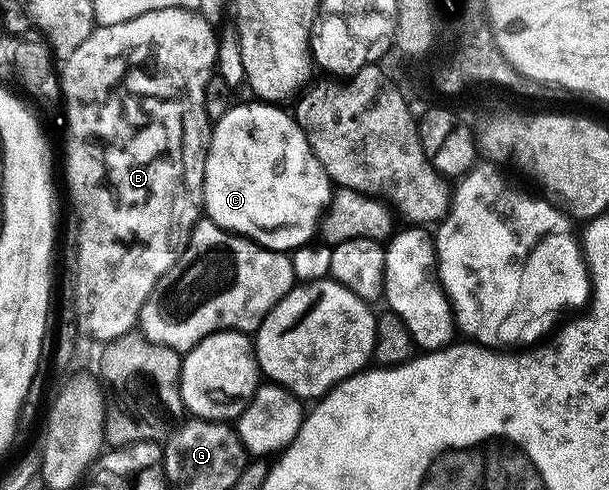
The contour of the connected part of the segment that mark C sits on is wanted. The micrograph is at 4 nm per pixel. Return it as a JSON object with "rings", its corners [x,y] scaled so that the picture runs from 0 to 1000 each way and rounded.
{"rings":[[[429,208],[420,214],[422,231],[411,241],[409,253],[396,253],[396,245],[388,233],[378,233],[360,241],[348,255],[343,271],[343,304],[337,308],[337,353],[333,355],[333,433],[342,447],[351,449],[361,465],[373,467],[374,473],[388,473],[391,482],[407,482],[420,498],[429,498],[435,506],[443,506],[453,514],[479,516],[483,506],[509,496],[522,471],[527,439],[534,433],[535,418],[540,416],[544,398],[544,369],[540,357],[530,347],[524,322],[512,318],[514,302],[507,296],[507,286],[501,280],[501,269],[489,257],[486,243],[466,229],[466,218],[448,208]]]}

